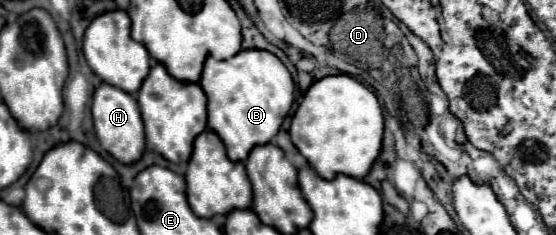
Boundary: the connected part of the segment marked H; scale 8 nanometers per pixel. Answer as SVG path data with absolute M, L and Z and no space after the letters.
M101 83L101 87L97 87L93 93L91 115L93 115L97 139L107 153L111 153L117 161L121 161L125 165L141 159L141 155L145 151L145 131L143 131L139 105L137 105L137 99L133 95L121 91L113 85Z

